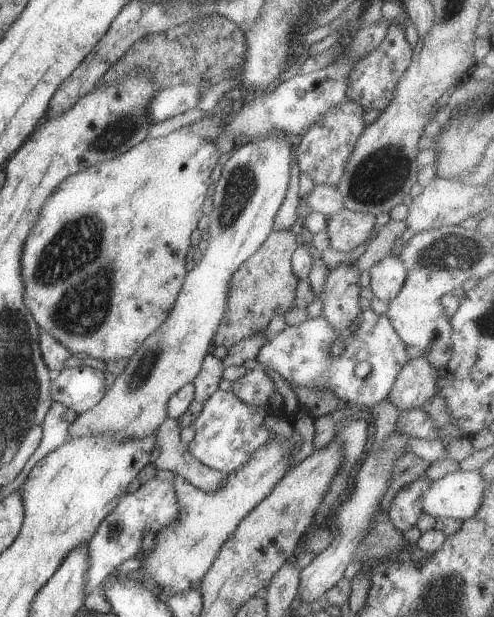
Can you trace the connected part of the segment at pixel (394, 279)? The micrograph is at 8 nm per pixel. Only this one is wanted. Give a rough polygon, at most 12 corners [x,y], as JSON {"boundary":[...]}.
{"boundary":[[384,256],[369,272],[374,298],[388,303],[407,276],[400,258]]}

